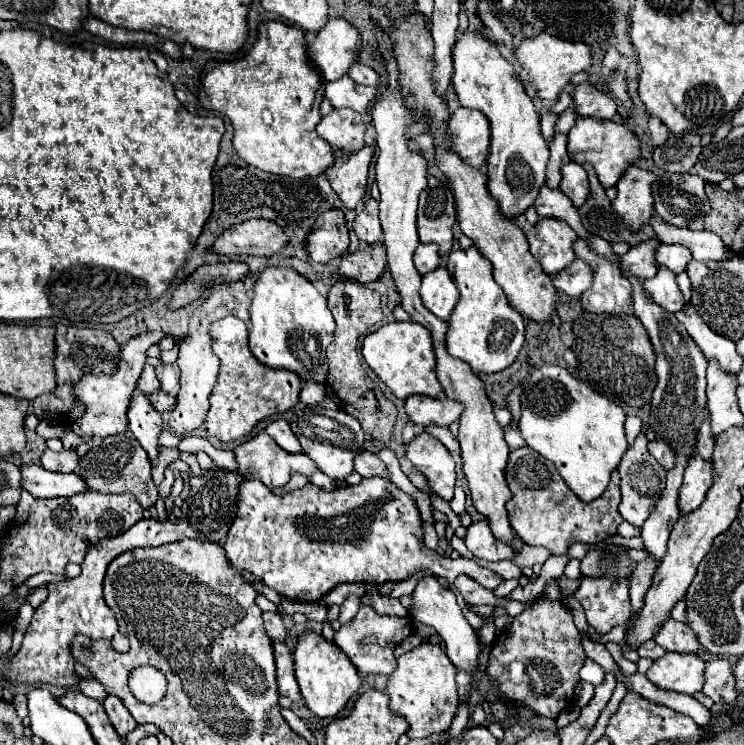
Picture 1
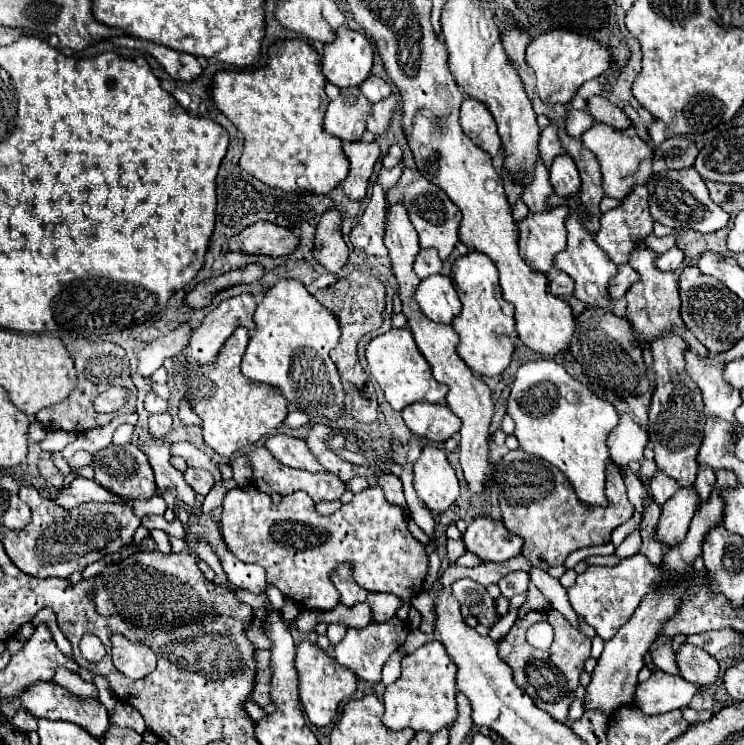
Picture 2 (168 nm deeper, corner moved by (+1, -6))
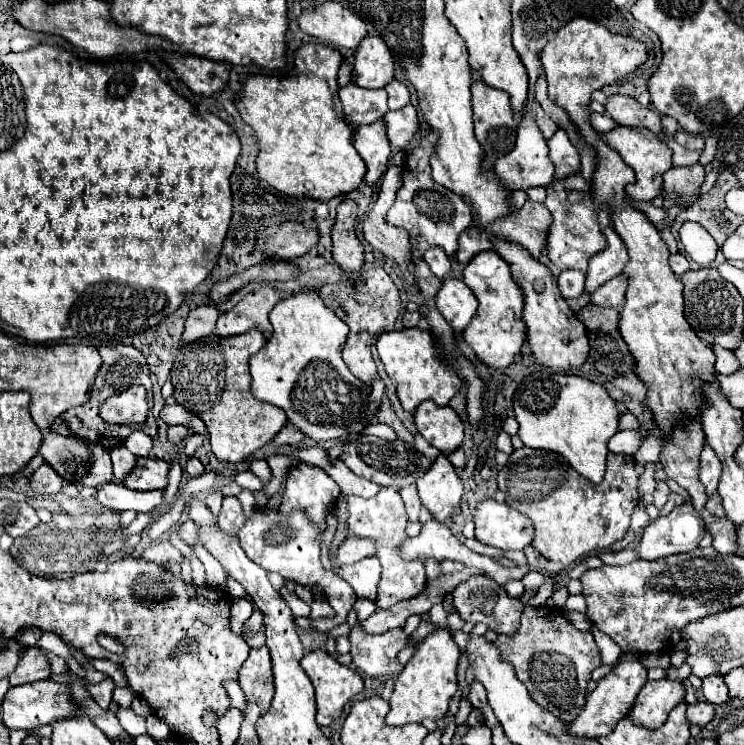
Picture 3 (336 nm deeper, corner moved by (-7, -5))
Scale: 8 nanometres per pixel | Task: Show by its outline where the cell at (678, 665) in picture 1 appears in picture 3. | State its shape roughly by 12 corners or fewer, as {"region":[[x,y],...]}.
{"region":[[647,681],[629,711],[635,725],[659,729],[685,699],[677,681]]}

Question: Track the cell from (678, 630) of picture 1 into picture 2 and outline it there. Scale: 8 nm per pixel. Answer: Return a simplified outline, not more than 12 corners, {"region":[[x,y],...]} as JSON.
{"region":[[681,644],[679,674],[707,688],[717,680],[717,660],[699,646]]}

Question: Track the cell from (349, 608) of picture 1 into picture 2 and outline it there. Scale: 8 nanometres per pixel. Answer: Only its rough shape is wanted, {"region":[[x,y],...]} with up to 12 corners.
{"region":[[329,624],[327,638],[339,644],[347,632],[345,624]]}

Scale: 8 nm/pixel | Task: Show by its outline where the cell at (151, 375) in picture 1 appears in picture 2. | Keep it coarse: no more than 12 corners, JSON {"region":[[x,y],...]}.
{"region":[[155,392],[145,396],[147,412],[167,412],[169,404]]}

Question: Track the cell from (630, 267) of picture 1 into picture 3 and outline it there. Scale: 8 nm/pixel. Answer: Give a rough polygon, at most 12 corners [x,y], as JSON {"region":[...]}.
{"region":[[625,277],[601,285],[591,303],[621,309],[625,301]]}

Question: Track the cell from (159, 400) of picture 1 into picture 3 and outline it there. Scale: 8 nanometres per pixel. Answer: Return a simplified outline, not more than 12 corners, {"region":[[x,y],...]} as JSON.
{"region":[[173,425],[167,431],[167,439],[173,445],[181,445],[189,429]]}

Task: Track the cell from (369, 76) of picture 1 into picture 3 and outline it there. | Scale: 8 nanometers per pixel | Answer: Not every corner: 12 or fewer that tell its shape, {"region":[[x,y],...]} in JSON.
{"region":[[391,81],[389,109],[403,109],[409,105],[409,89],[403,83]]}

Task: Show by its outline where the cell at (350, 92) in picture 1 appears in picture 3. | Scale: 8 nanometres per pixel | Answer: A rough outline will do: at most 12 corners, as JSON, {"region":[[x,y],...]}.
{"region":[[413,105],[389,111],[387,137],[391,145],[405,145],[419,131]]}

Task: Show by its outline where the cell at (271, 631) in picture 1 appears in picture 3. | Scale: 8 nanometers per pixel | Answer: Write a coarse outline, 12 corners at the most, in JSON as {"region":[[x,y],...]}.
{"region":[[259,609],[243,625],[243,639],[251,647],[265,645],[265,625]]}

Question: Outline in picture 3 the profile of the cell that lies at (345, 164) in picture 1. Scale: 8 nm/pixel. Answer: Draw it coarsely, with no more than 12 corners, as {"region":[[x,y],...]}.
{"region":[[381,121],[355,129],[355,149],[367,165],[365,183],[381,179],[391,145]]}

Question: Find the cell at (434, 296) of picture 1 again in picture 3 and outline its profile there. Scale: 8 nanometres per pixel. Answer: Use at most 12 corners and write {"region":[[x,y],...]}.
{"region":[[445,279],[437,309],[453,331],[463,331],[477,299],[461,279]]}

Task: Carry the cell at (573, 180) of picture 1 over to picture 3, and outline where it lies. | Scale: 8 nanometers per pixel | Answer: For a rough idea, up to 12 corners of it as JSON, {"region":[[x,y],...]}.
{"region":[[563,129],[547,139],[555,177],[579,171],[579,153]]}

